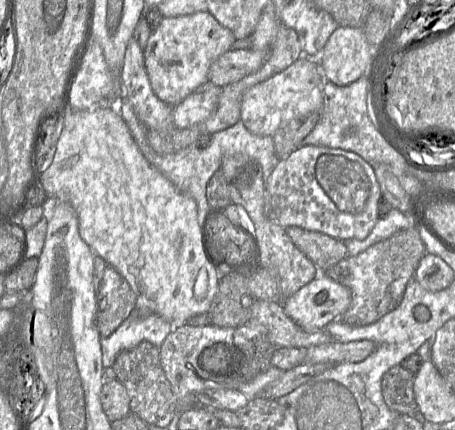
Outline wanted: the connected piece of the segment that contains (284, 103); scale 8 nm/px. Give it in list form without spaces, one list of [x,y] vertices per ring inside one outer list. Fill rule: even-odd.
[[[301,57],[286,69],[244,92],[240,122],[256,135],[273,137],[290,120],[312,114],[319,114],[321,117],[325,81],[329,80],[323,78],[323,68],[318,59]]]

